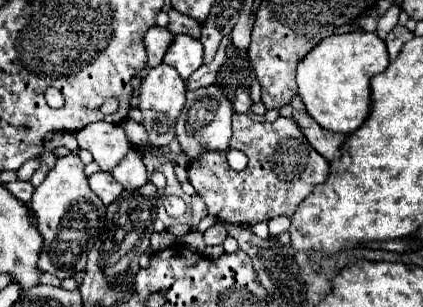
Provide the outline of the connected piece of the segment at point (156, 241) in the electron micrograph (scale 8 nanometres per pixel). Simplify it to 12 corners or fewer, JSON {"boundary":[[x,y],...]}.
{"boundary":[[153,232],[151,250],[161,252],[175,244],[175,236],[169,232]]}

